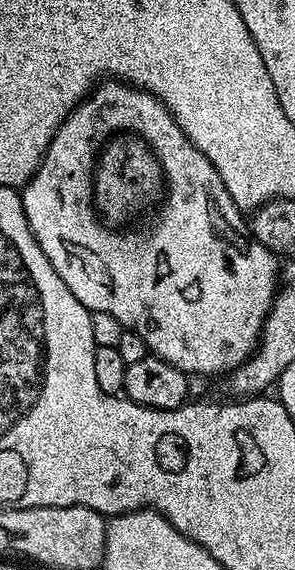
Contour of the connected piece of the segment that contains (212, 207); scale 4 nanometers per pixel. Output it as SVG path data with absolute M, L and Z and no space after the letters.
M121 81L99 82L62 122L60 129L56 129L48 149L42 155L41 167L21 188L20 194L26 220L40 249L44 249L44 257L52 261L52 269L60 273L60 281L64 281L64 285L72 289L72 297L76 297L76 301L84 304L91 313L99 311L116 317L116 321L120 321L125 330L137 333L144 340L149 354L168 361L168 365L176 365L176 369L183 371L187 377L225 376L253 356L279 286L279 260L267 247L260 245L260 241L254 239L243 211L232 201L228 189L224 189L224 181L220 181L220 173L216 173L212 161L208 161L208 157L200 153L196 145L192 145L190 138L182 132L174 119L173 113L155 95Z

